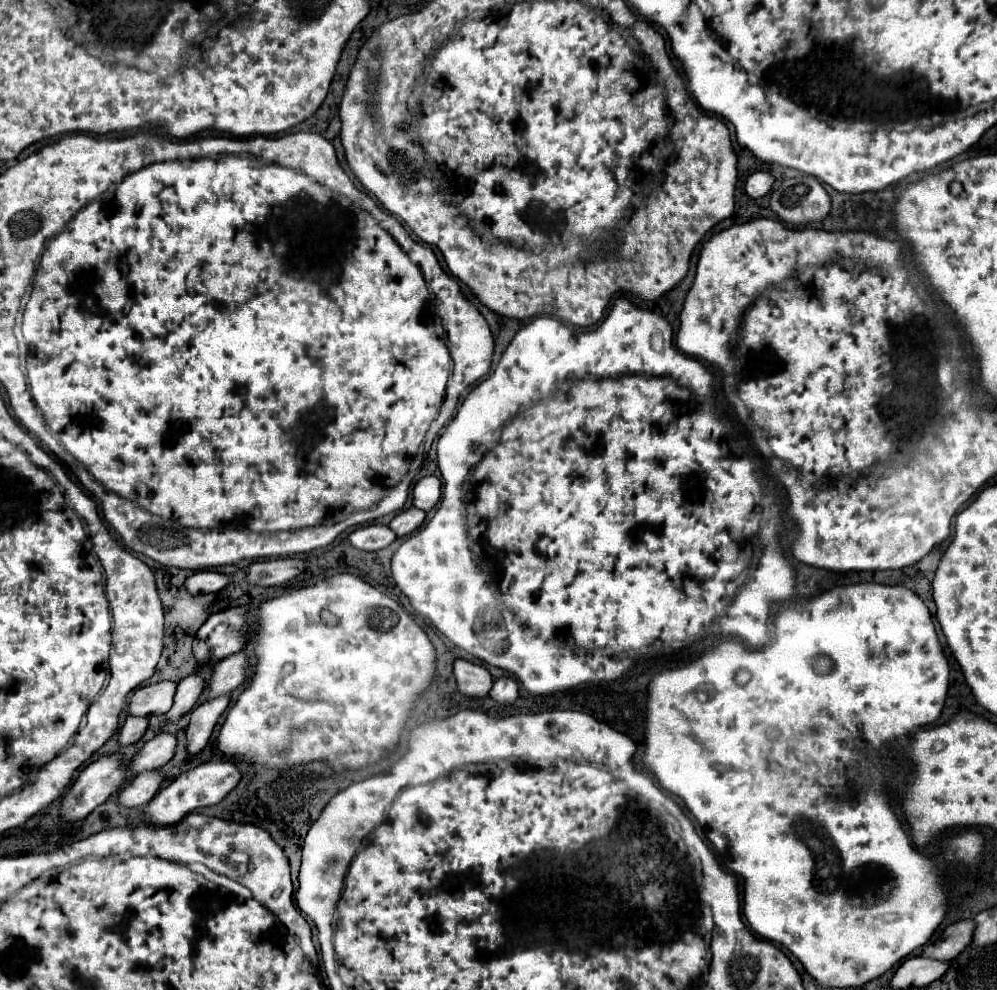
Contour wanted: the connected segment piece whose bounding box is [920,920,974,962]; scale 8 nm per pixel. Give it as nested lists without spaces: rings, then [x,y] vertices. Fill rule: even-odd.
[[[960,920],[952,926],[948,926],[934,944],[924,946],[920,956],[950,962],[970,944],[972,932],[974,932],[974,922],[972,920]]]

